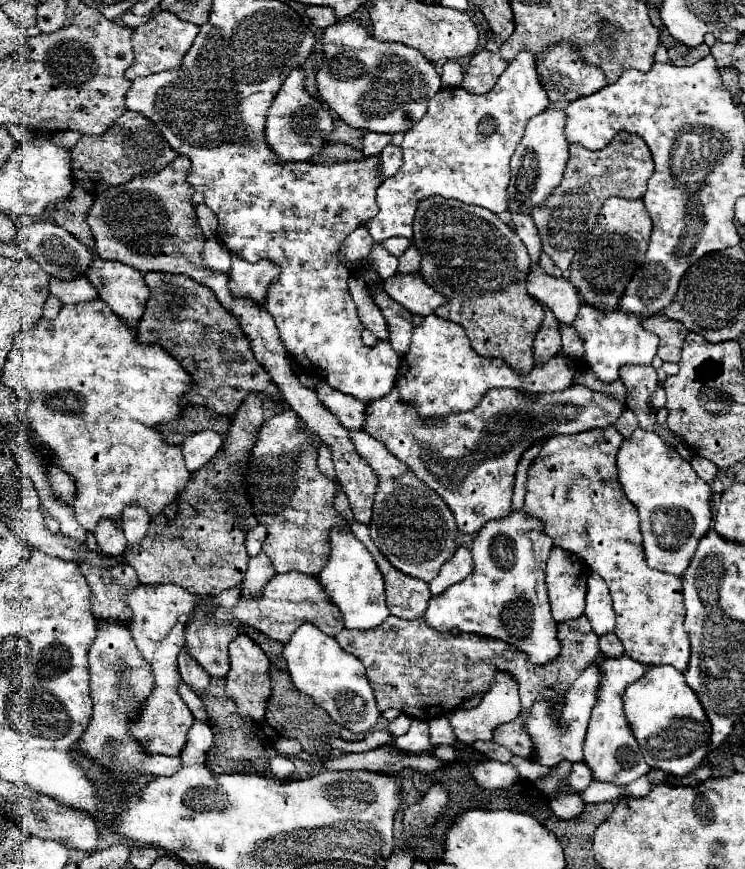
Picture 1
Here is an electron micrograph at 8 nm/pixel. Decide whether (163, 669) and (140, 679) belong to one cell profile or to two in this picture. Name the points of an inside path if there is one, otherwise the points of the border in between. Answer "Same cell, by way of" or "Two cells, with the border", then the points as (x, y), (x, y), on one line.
Two cells, with the border (130, 629), (134, 642), (141, 655), (150, 664), (154, 677), (154, 689), (150, 692), (148, 699), (141, 705), (137, 713), (127, 721), (130, 733)

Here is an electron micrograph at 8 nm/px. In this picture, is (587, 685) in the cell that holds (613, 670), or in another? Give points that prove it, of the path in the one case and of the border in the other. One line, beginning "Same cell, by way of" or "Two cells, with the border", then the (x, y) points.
Two cells, with the border (583, 761), (583, 747), (587, 727), (591, 718), (592, 708), (598, 701), (600, 682), (603, 678), (603, 672), (596, 662)

